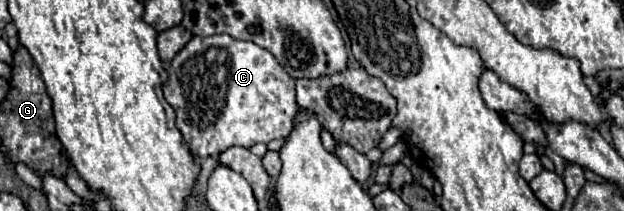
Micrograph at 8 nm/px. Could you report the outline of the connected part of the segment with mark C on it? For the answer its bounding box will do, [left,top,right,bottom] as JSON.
[162,35,300,159]

